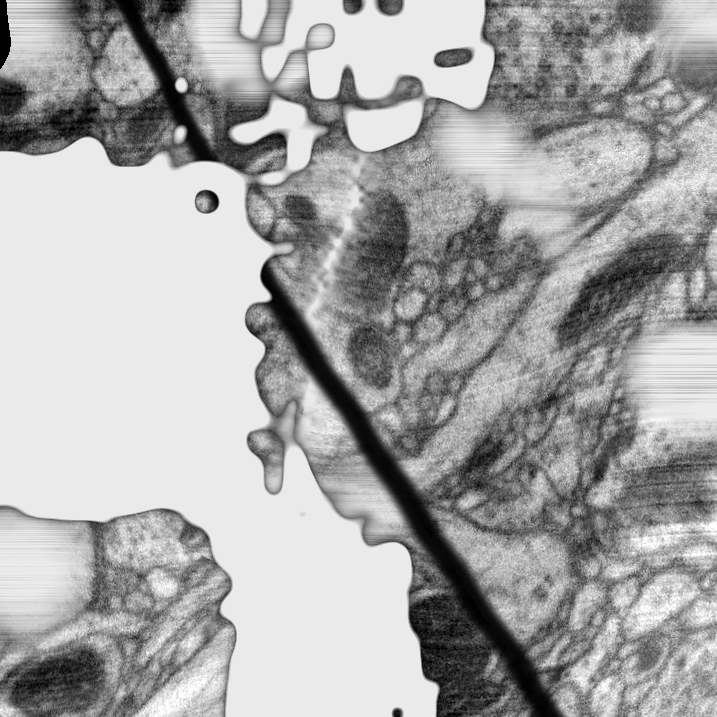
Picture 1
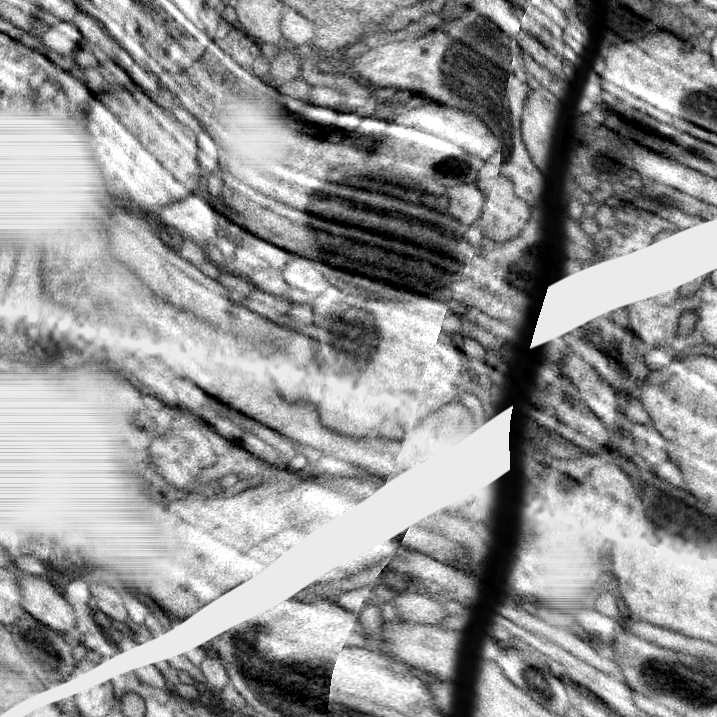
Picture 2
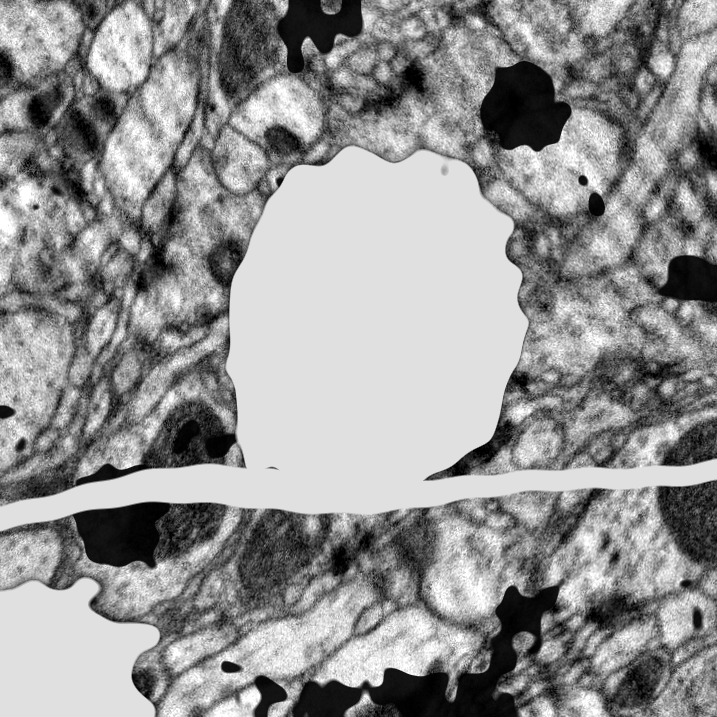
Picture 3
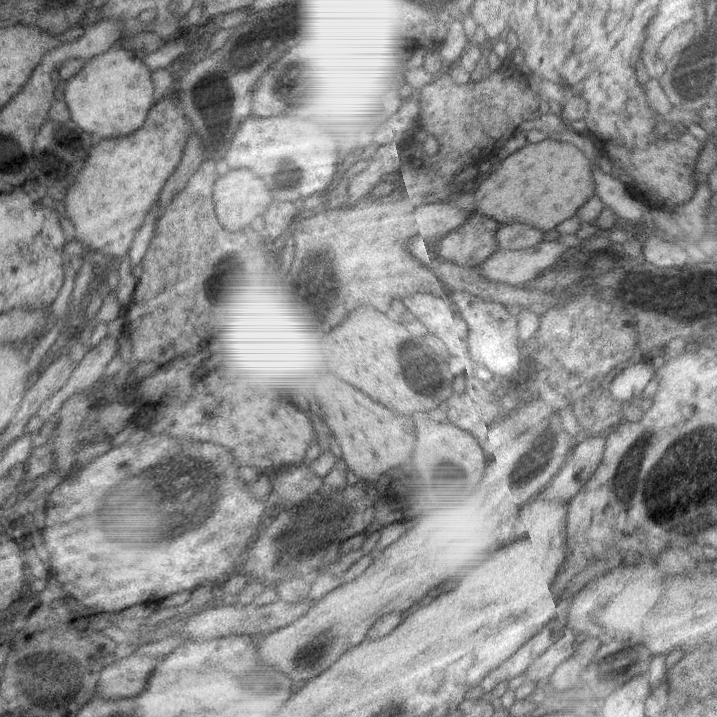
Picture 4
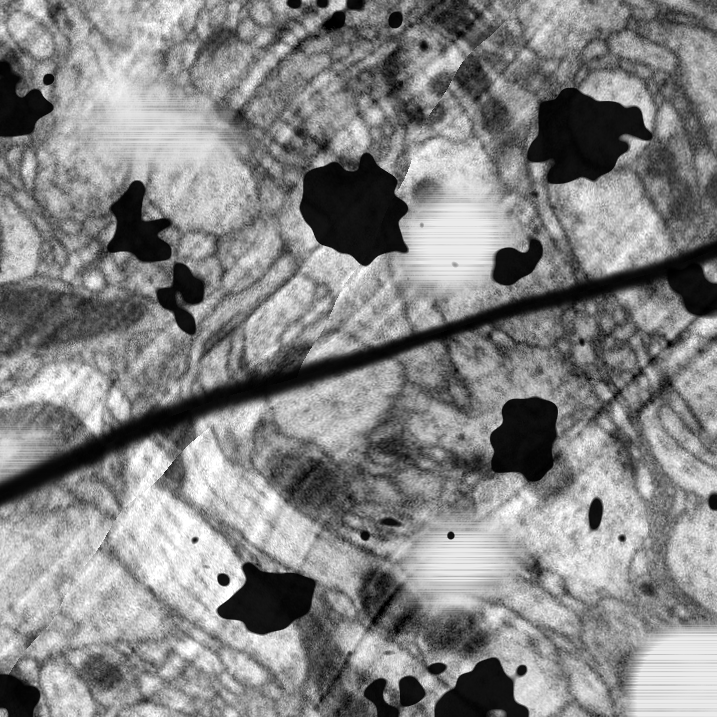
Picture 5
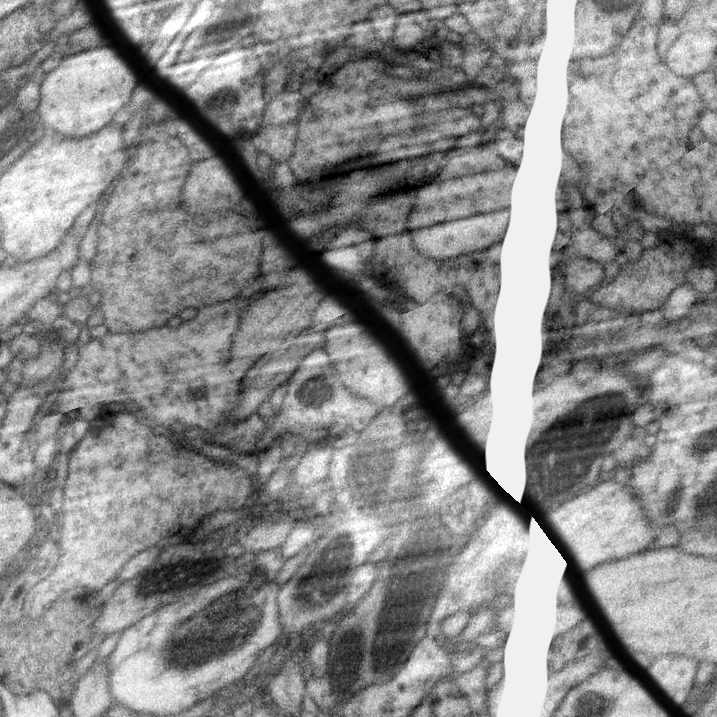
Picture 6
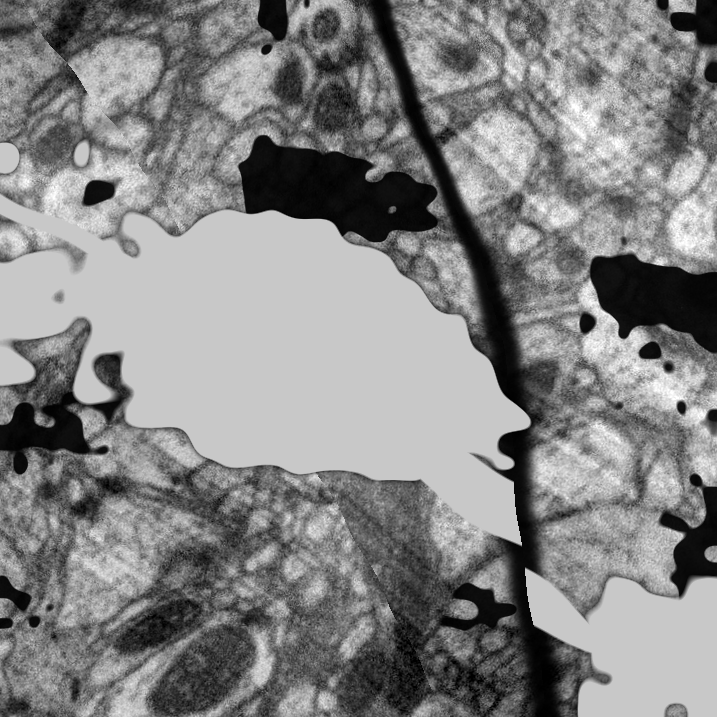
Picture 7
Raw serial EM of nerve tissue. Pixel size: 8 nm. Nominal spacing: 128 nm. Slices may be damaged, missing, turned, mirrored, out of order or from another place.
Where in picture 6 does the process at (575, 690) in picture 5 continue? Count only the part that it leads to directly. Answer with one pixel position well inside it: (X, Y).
(90, 699)

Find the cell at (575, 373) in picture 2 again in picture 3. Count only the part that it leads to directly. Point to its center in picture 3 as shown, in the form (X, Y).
(99, 406)

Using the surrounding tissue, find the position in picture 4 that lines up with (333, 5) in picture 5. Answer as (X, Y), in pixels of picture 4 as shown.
(413, 25)

